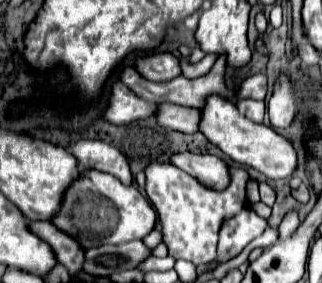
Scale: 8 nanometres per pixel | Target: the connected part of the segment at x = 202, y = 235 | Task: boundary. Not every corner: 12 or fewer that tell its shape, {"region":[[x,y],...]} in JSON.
{"region":[[150,163],[146,195],[174,259],[208,265],[218,229],[246,205],[248,173],[224,191]]}

